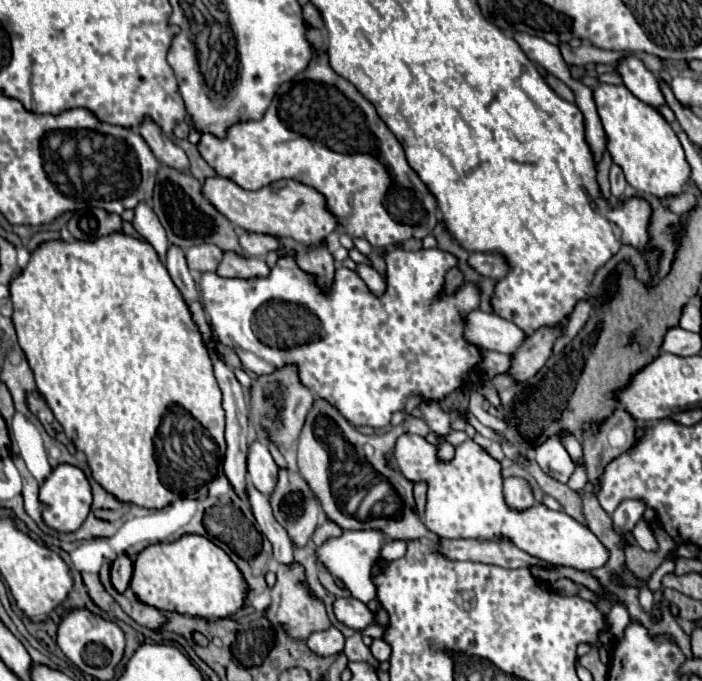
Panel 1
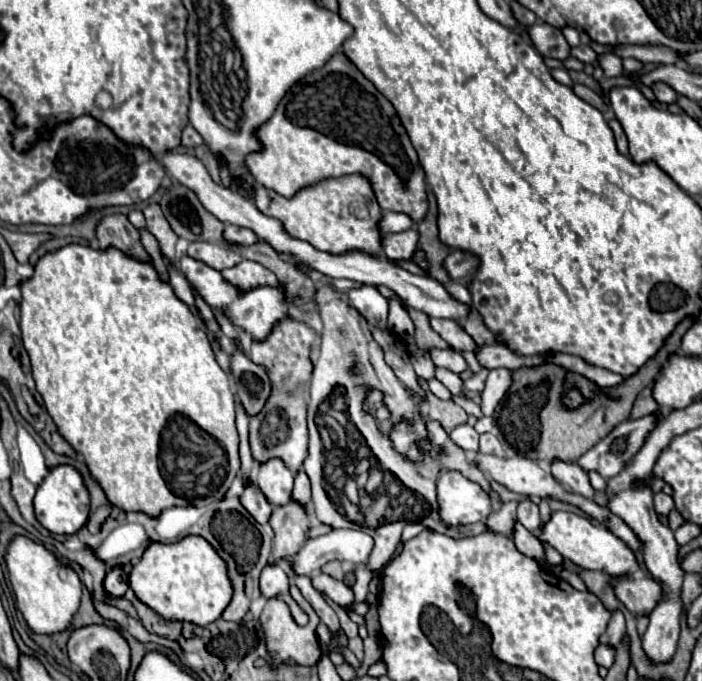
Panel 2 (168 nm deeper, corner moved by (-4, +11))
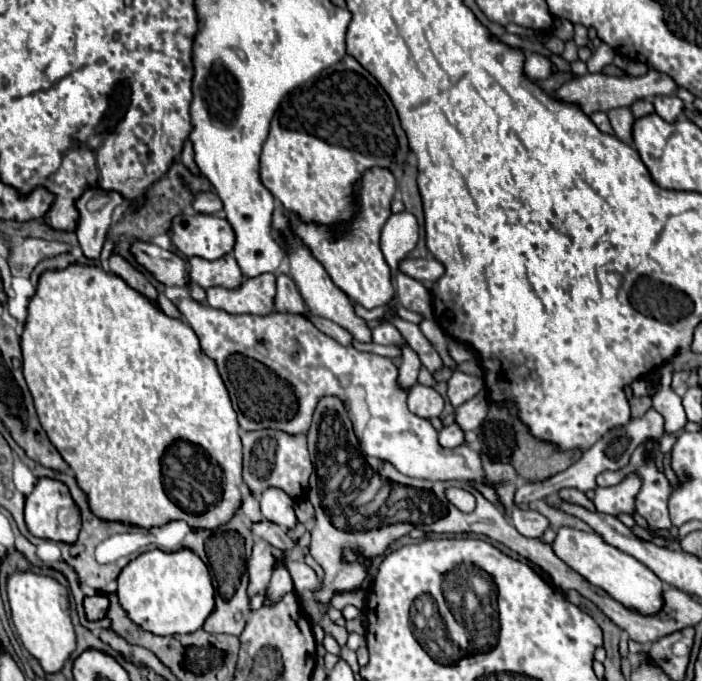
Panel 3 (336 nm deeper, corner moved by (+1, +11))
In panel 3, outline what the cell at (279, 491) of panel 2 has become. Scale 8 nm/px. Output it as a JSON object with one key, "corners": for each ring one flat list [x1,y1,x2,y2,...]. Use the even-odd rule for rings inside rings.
{"corners":[[268,487,266,491,260,493,260,509,262,515,272,521,278,523,286,529,294,529,296,527,296,515,294,515,294,499,290,495,286,495,282,489,278,487]]}

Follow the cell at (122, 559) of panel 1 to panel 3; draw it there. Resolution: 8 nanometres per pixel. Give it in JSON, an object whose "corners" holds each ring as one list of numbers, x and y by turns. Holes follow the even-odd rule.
{"corners":[[106,593,88,595,88,597,84,597,84,607,86,607,88,619,92,619,92,621,102,619,102,617,108,613,108,607,110,607,108,595,106,595]]}

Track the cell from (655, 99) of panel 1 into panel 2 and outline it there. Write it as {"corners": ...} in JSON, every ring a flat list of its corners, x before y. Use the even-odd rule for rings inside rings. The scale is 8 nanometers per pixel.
{"corners":[[657,83,657,85,653,85,653,91,655,91,655,99,663,105,671,105,671,103,677,101,677,93,669,85]]}

